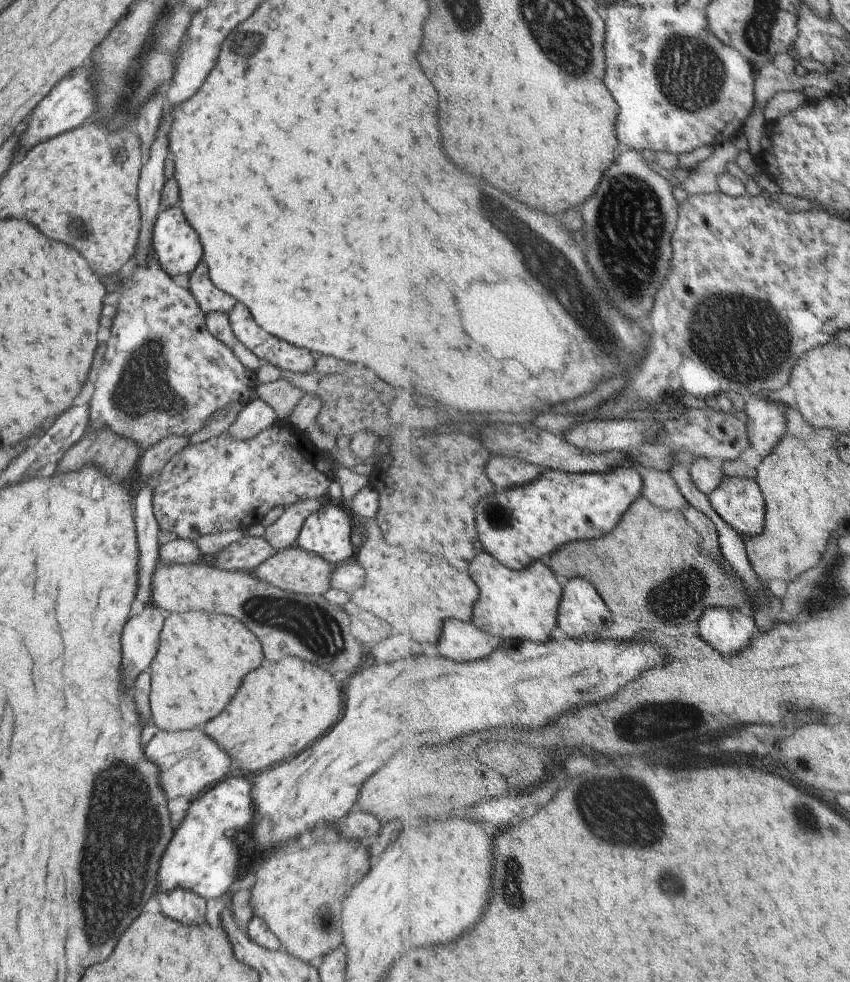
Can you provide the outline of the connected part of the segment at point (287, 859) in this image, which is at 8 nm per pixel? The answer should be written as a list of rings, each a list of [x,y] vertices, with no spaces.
[[[343,838],[313,844],[307,852],[277,850],[257,870],[257,882],[249,890],[248,905],[253,916],[261,919],[277,938],[280,948],[307,964],[341,946],[341,900],[355,884],[359,884],[367,866],[367,850],[357,842],[347,842]]]

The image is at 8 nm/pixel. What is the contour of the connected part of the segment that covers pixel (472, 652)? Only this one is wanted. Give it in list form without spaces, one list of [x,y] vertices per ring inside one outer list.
[[[447,620],[439,650],[453,660],[479,660],[487,658],[503,644],[501,638],[487,634],[474,621]]]

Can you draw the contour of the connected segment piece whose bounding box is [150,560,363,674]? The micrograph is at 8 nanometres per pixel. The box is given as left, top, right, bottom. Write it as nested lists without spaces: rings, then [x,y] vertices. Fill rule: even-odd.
[[[157,560],[150,578],[150,604],[159,607],[164,614],[181,614],[189,611],[203,611],[215,615],[231,616],[239,620],[247,630],[251,630],[263,646],[263,654],[271,662],[279,662],[285,656],[295,656],[319,668],[327,668],[329,674],[351,674],[361,658],[361,642],[357,642],[349,634],[349,620],[347,614],[329,604],[323,595],[300,595],[290,593],[276,586],[257,580],[253,573],[248,571],[222,571],[207,564],[180,564],[165,565]]]

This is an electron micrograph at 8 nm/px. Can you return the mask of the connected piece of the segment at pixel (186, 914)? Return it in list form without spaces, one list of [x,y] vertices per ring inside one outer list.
[[[173,889],[166,893],[155,892],[155,898],[161,904],[161,910],[171,920],[177,920],[185,926],[199,924],[205,918],[205,899],[190,890]]]

